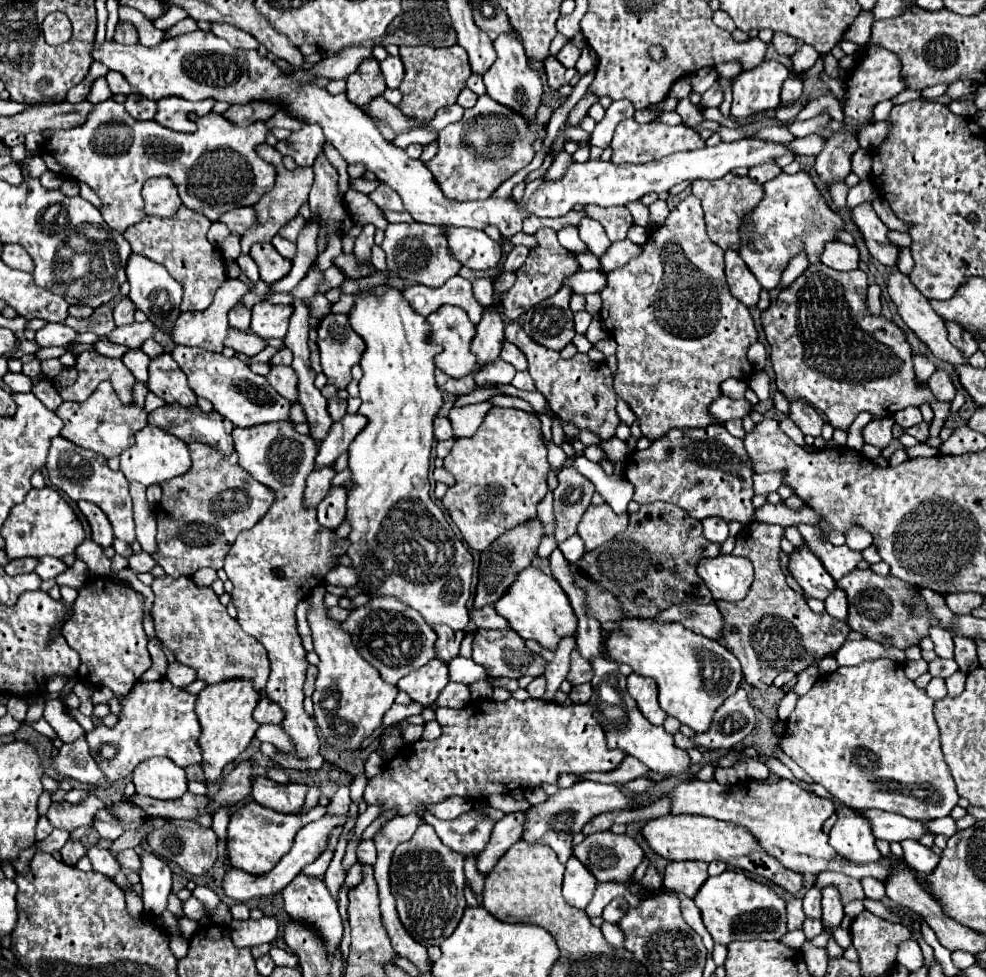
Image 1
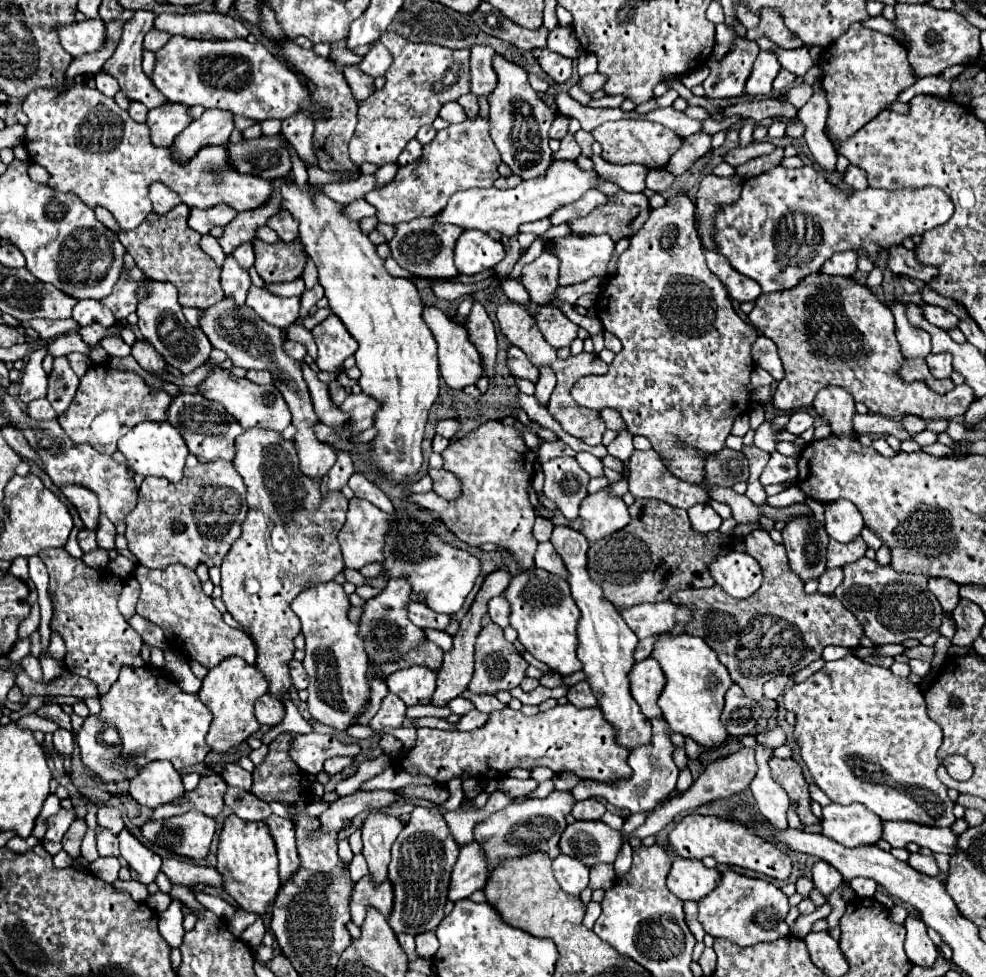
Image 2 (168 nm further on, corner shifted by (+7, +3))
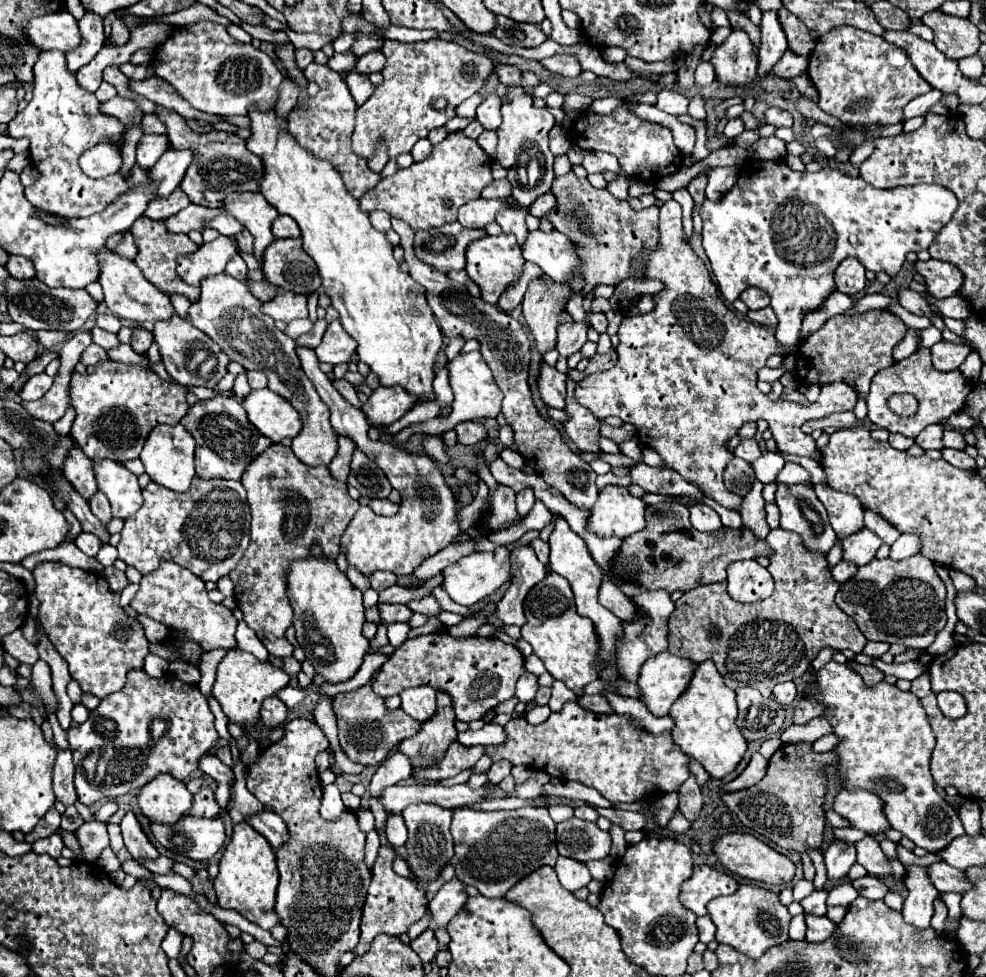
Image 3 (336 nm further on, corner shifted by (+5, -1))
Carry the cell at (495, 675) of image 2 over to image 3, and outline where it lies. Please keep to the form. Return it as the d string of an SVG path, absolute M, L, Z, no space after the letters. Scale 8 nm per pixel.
M432 633L408 639L392 653L374 681L374 693L388 697L398 695L408 687L430 685L432 689L446 691L450 695L458 721L470 723L474 719L482 719L496 705L510 699L522 671L526 671L522 653L500 639L458 639L448 633Z

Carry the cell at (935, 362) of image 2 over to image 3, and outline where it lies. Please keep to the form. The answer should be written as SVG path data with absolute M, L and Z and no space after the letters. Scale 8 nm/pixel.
M940 341L932 345L932 363L938 371L952 371L962 365L962 361L968 357L970 347L962 343L950 343L950 341Z

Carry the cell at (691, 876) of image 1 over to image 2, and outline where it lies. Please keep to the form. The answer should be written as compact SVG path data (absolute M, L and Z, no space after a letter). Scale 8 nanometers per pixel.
M674 859L666 877L666 887L682 901L700 901L716 889L720 873L696 859Z

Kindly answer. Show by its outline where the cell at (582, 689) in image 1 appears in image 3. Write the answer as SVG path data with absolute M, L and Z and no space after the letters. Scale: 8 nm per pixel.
M582 695L578 699L578 703L588 709L588 711L594 711L594 713L614 713L614 709L610 707L608 699L604 695Z

